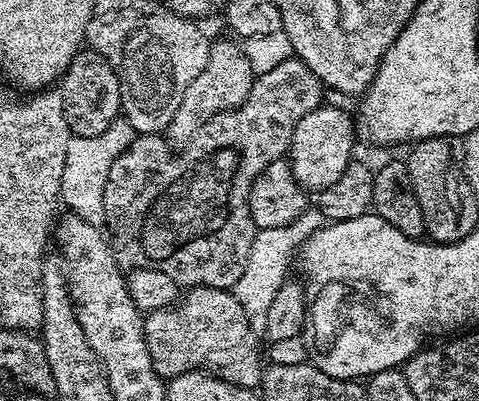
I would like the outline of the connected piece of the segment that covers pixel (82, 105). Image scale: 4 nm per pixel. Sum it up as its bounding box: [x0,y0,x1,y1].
[59,49,121,137]

